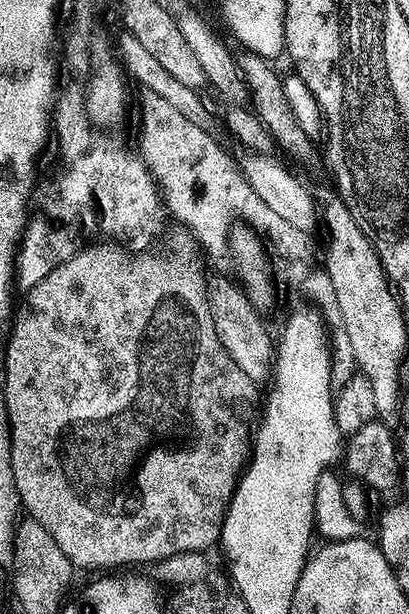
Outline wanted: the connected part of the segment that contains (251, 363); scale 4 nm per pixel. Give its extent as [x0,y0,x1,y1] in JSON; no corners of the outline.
[210,282,276,384]

